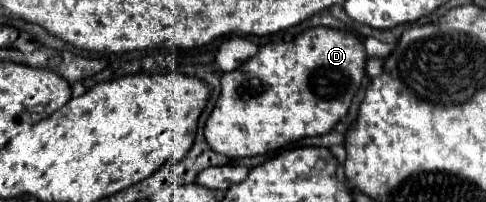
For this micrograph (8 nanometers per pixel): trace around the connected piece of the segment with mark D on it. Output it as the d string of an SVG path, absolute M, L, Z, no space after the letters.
M330 27L308 29L296 35L290 43L262 45L258 53L250 57L242 67L222 75L220 97L204 125L204 137L216 153L230 159L240 159L264 155L306 137L324 135L332 131L332 127L342 117L346 117L354 93L362 85L364 63L366 51L362 47L362 41L350 33L342 33Z

